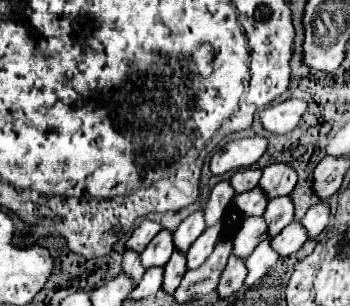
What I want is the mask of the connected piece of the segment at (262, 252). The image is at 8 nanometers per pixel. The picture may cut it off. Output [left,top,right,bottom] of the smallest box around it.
[245,238,279,288]

